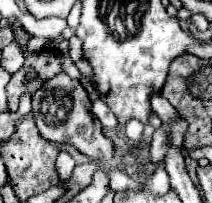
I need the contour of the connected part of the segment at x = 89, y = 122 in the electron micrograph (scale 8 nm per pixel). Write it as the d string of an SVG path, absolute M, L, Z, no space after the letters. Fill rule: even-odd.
M59 73L49 79L39 91L33 93L33 117L39 135L51 143L73 145L79 153L87 155L91 161L109 163L115 157L115 145L109 137L101 133L101 123L91 113L91 99L85 87L71 79L67 73Z

